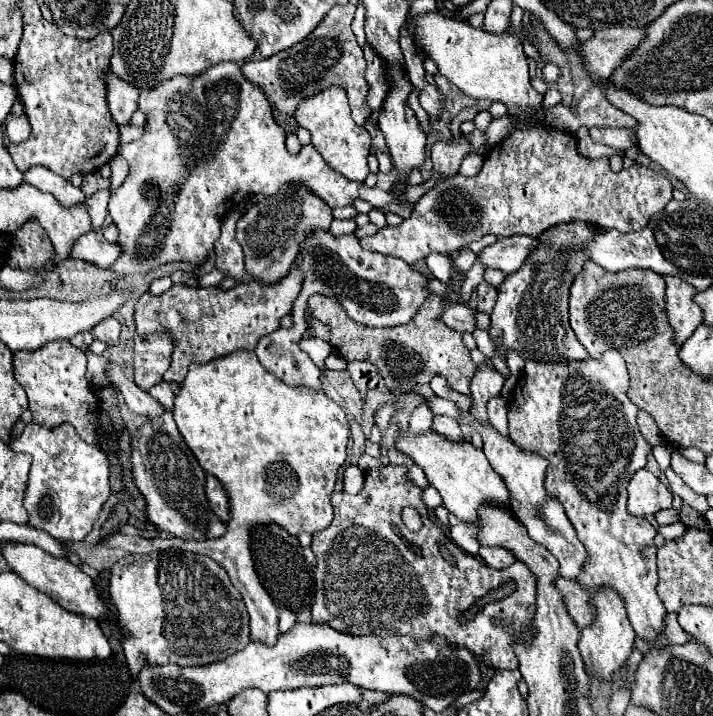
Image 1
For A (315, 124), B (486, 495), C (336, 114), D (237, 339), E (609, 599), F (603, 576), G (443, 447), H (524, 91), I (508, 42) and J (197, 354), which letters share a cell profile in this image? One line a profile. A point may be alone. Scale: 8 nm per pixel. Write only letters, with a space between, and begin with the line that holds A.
A C
B G
D J
E
F
H I

